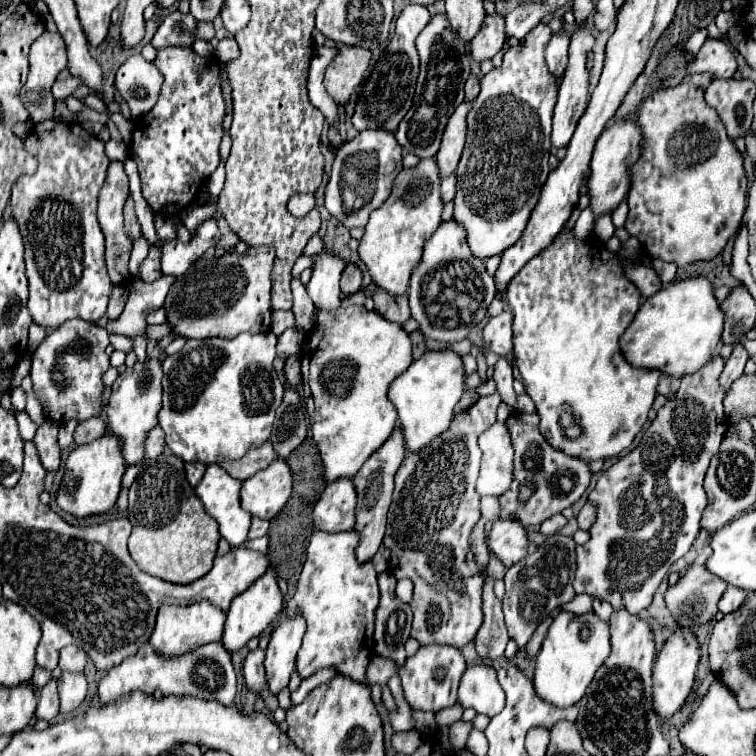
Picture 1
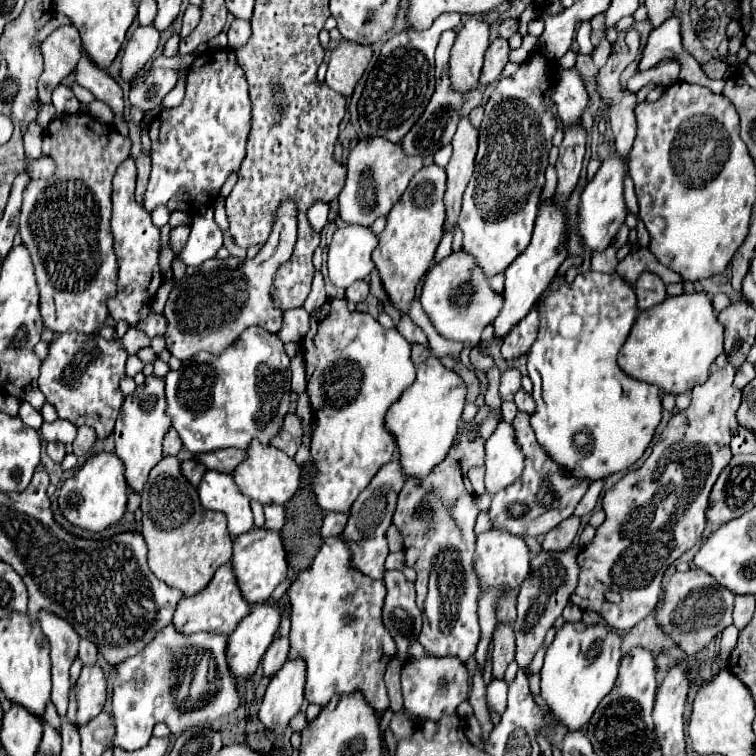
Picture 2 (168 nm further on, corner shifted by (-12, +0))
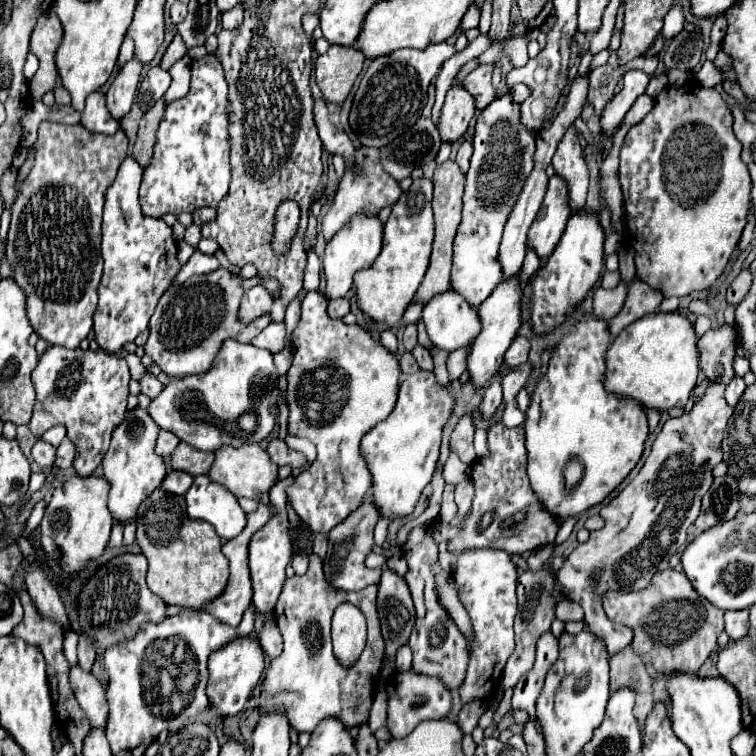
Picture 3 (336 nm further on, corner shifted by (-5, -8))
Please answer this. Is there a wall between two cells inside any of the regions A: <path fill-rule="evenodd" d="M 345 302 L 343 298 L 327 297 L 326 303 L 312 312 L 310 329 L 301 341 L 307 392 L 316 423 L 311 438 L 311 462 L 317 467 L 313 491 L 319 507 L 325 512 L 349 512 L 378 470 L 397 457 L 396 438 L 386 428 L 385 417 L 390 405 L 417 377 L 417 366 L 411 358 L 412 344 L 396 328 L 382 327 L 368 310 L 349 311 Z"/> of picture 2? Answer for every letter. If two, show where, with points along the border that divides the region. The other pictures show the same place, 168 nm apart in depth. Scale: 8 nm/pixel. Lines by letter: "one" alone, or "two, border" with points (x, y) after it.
A: one

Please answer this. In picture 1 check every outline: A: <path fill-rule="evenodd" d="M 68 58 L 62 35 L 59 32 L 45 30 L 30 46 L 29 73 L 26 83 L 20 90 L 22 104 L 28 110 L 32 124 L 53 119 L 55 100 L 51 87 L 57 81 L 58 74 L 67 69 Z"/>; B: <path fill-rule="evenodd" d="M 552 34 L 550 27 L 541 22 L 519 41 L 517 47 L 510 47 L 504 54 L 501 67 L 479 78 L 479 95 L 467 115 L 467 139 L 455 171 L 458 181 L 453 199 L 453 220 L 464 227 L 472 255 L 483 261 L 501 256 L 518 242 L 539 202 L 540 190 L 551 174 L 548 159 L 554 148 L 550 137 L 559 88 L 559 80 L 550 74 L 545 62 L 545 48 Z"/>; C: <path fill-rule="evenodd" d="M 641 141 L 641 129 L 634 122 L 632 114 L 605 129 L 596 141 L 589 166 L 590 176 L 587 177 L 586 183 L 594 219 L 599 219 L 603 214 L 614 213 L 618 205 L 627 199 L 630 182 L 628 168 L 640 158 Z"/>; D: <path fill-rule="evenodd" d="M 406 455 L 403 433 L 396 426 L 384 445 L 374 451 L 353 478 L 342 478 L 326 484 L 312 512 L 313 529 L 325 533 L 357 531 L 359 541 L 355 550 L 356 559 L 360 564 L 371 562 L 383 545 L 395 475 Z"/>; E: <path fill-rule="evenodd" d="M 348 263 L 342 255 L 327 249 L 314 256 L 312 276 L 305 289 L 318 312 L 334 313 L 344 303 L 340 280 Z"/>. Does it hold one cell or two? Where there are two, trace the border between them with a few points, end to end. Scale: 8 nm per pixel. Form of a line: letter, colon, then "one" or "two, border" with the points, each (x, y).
A: one
B: one
C: one
D: two, border (352, 478), (351, 481), (356, 495), (353, 529)
E: one

